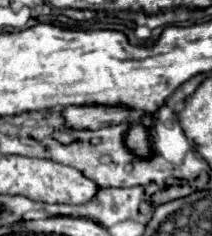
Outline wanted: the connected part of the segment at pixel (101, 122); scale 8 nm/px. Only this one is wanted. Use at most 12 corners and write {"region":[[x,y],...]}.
{"region":[[62,108],[72,130],[98,130],[130,120],[132,110]]}

